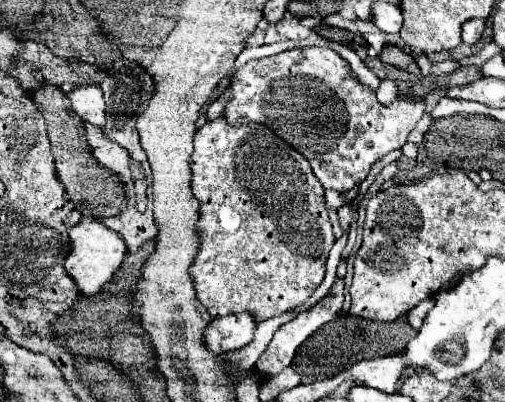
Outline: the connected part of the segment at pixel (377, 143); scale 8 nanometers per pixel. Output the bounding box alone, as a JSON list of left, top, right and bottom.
[223,46,425,192]

